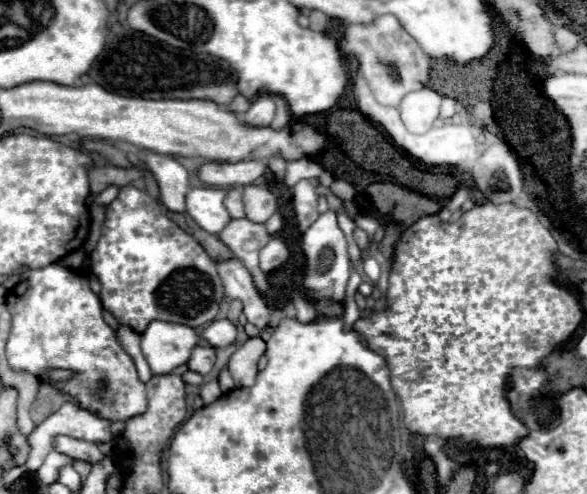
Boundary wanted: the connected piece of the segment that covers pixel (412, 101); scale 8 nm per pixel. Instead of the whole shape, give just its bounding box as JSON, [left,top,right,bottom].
[399,88,443,134]

